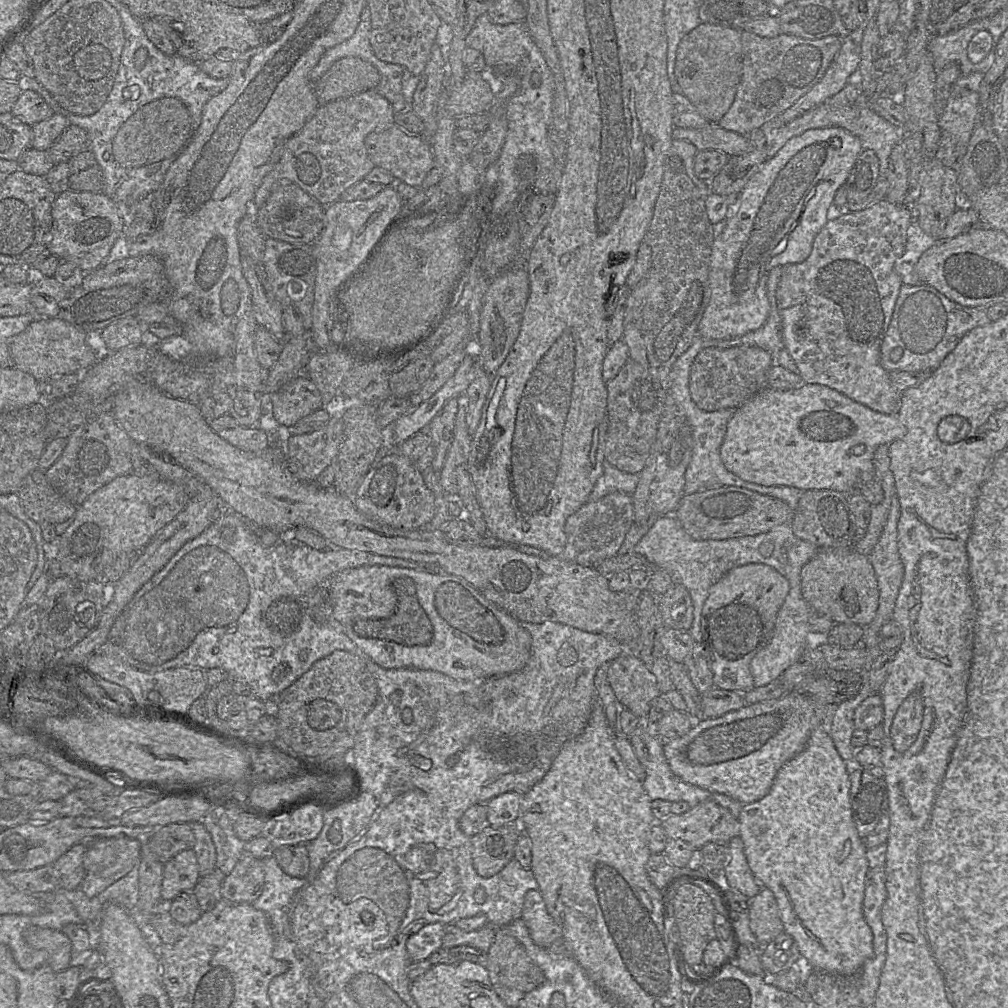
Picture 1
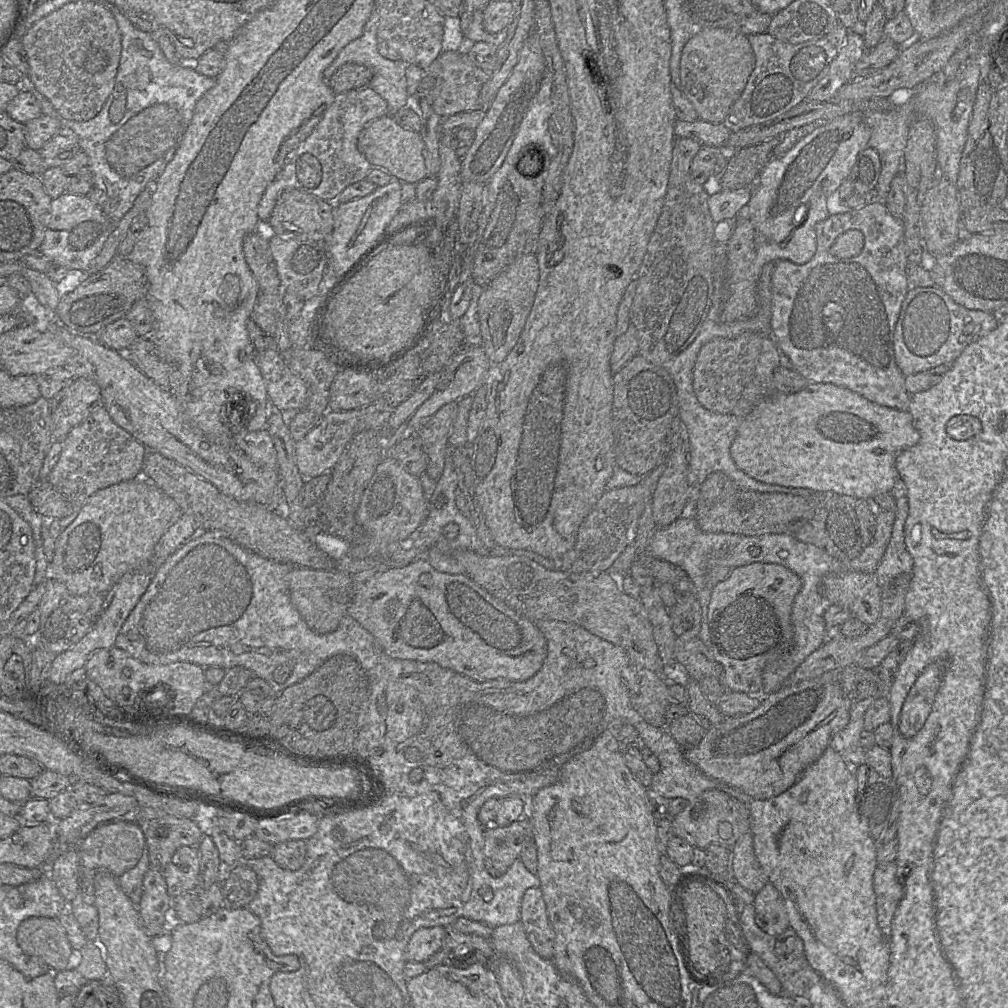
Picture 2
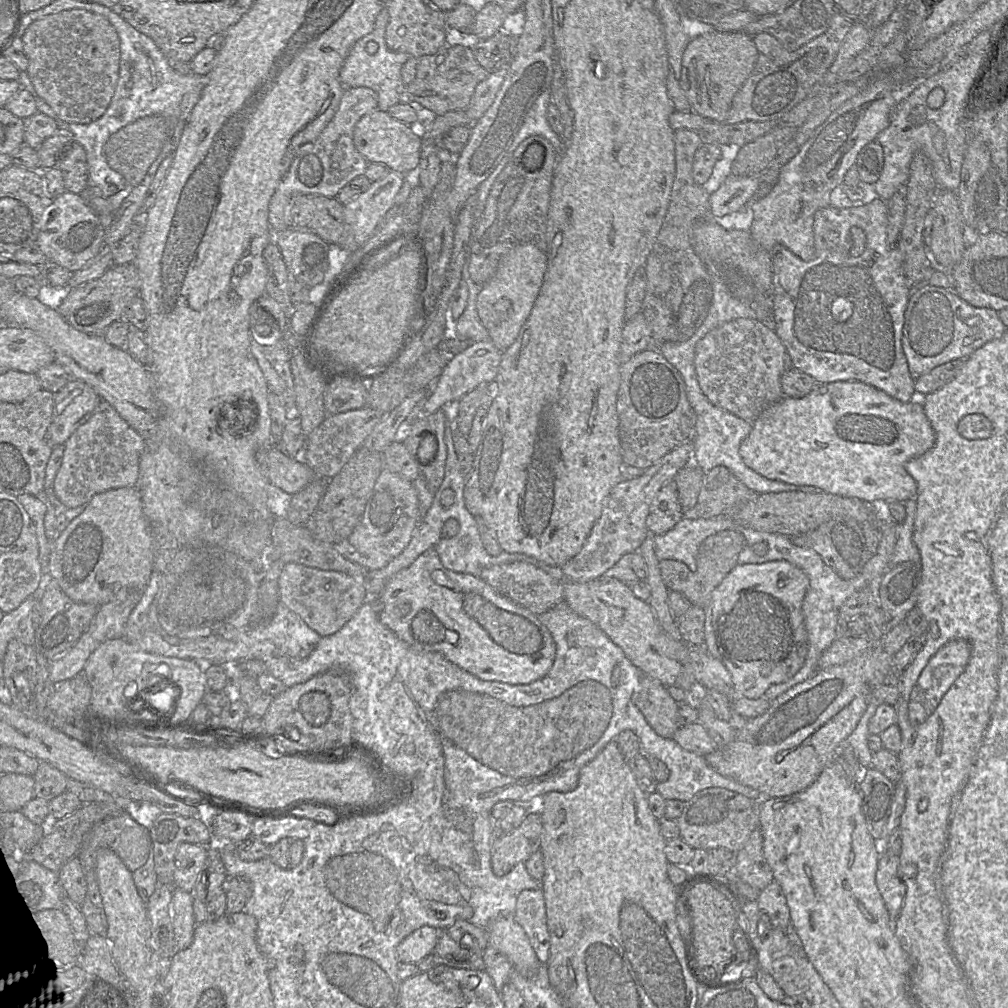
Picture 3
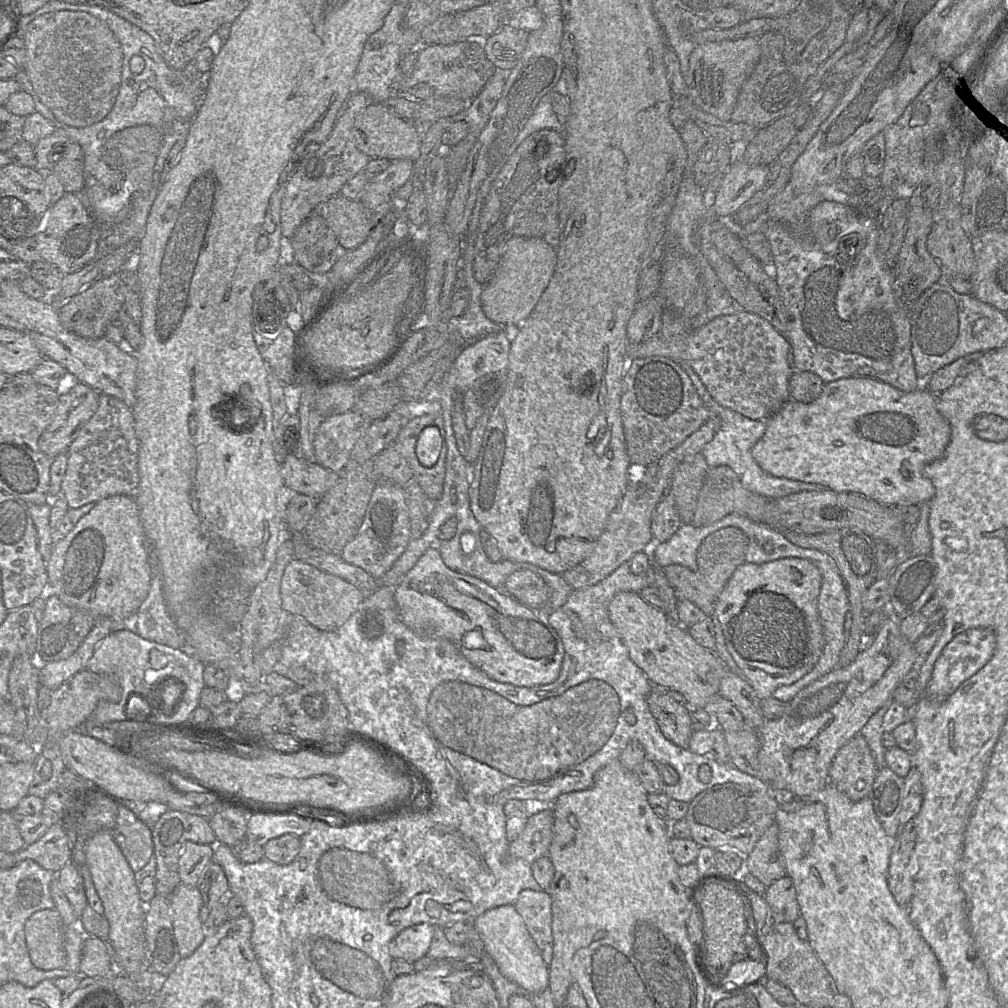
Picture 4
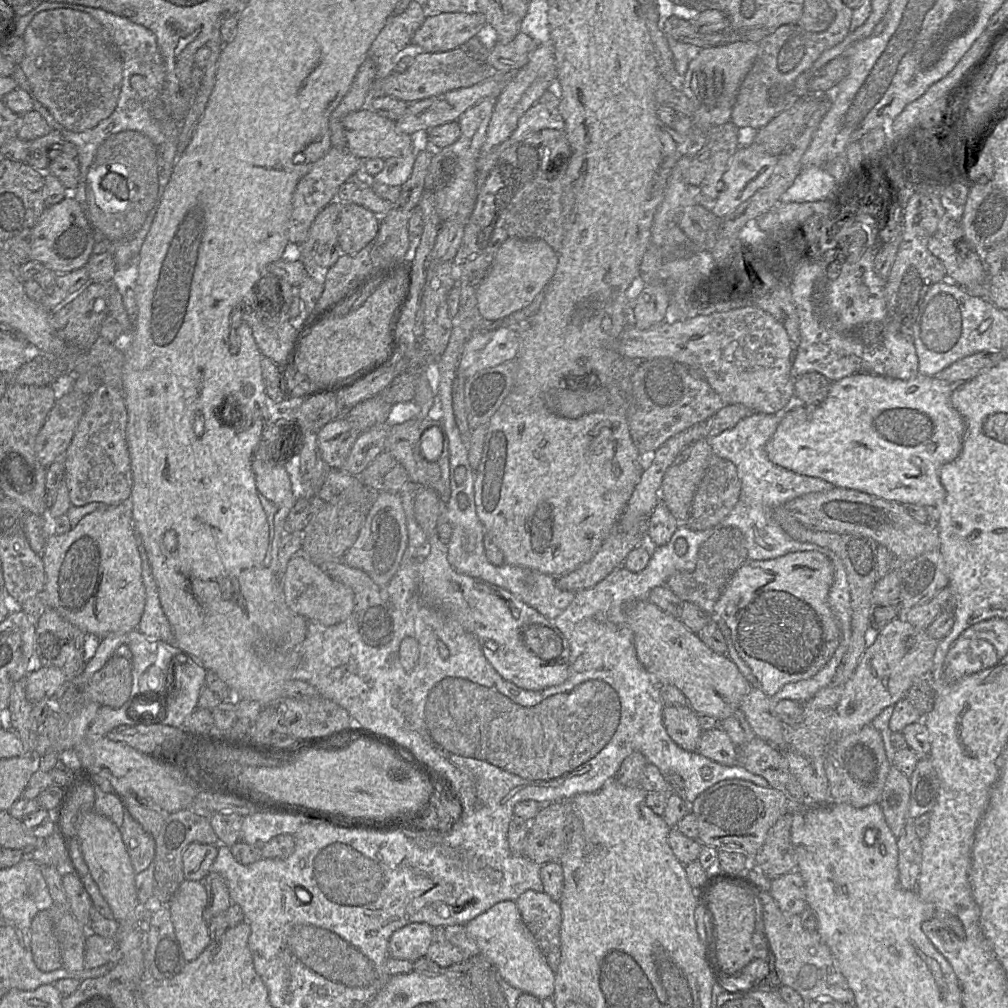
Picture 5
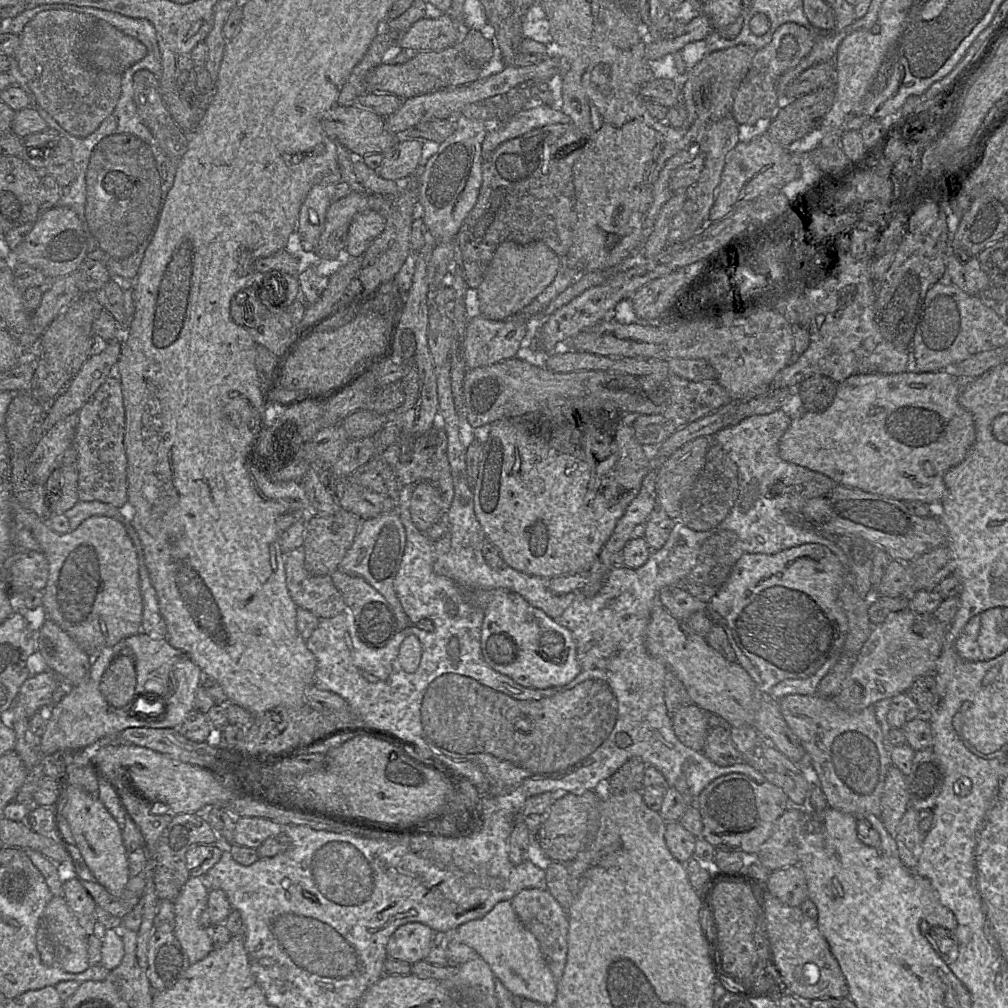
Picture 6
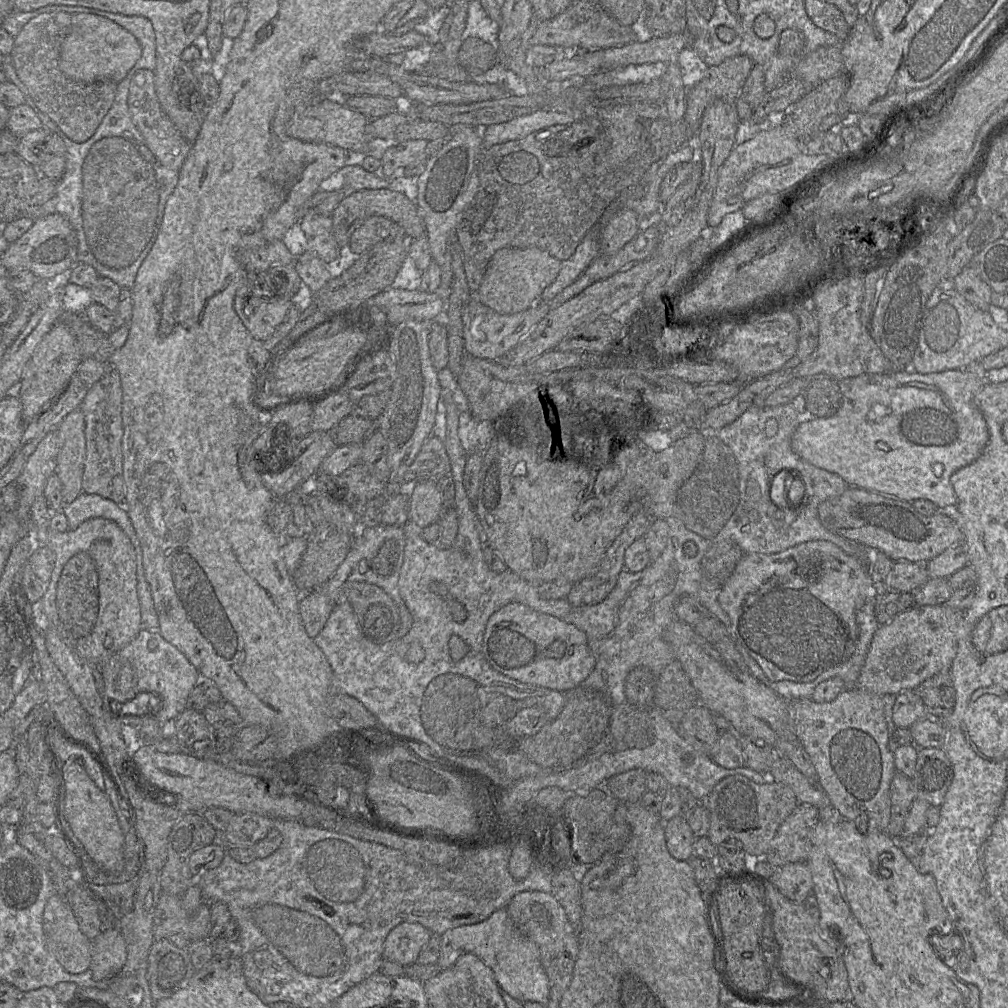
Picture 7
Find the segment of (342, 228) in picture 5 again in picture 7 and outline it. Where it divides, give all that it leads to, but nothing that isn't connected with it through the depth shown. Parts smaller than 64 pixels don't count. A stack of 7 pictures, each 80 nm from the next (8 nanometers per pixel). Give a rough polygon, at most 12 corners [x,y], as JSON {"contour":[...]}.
{"contour":[[365,220],[348,246],[362,255],[390,234],[393,221]]}

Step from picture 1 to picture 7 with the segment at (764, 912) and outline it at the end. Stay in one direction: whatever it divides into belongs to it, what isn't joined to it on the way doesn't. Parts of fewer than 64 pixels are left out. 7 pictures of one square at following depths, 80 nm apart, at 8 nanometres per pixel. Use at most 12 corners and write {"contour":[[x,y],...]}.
{"contour":[[807,863],[777,867],[768,881],[794,903],[813,890]]}

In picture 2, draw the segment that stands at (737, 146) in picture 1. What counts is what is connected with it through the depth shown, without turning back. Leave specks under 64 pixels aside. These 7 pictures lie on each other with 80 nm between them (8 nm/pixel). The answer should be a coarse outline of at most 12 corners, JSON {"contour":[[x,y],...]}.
{"contour":[[701,119],[676,120],[675,138],[724,148],[730,130]]}

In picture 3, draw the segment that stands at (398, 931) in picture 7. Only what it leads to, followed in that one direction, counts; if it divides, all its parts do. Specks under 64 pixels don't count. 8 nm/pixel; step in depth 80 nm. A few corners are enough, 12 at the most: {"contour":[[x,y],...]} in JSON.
{"contour":[[422,926],[397,946],[400,962],[417,964],[431,954],[437,929]]}

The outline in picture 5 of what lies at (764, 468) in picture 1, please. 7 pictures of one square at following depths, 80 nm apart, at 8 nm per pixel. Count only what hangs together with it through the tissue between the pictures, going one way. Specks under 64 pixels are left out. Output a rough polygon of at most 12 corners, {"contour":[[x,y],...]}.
{"contour":[[854,374],[781,415],[769,460],[929,510],[958,386]]}

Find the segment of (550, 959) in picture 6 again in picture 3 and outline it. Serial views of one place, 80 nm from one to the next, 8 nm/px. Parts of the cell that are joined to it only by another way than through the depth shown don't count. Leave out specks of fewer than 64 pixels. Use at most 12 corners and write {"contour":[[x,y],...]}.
{"contour":[[541,889],[519,894],[514,919],[540,963],[550,957]]}

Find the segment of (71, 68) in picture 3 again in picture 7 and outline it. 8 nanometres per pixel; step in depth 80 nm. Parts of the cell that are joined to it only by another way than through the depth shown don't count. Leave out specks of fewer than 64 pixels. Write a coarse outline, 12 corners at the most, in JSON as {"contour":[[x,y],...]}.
{"contour":[[42,13],[10,53],[36,107],[72,141],[90,139],[118,83],[59,68],[71,14]]}

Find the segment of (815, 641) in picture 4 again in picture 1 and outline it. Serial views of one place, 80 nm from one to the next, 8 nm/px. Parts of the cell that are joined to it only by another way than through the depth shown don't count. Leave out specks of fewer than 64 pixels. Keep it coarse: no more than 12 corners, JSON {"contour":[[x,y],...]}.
{"contour":[[732,567],[709,589],[699,653],[714,687],[753,690],[788,580]]}

